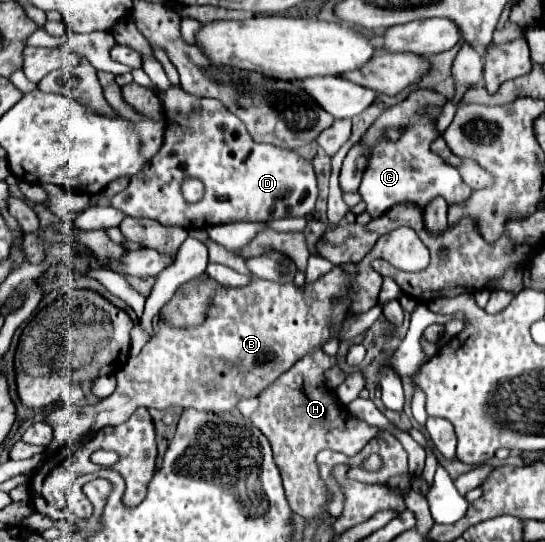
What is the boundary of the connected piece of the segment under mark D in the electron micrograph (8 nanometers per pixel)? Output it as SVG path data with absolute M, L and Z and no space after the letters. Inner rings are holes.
M180 86L168 88L160 96L166 110L166 136L160 152L144 166L140 174L130 178L126 190L116 194L110 204L122 210L126 216L134 218L152 218L160 224L176 224L182 228L206 228L214 224L240 222L240 220L272 220L272 218L290 218L290 216L306 216L318 196L316 176L312 164L298 156L292 150L278 148L272 144L258 144L252 140L250 132L220 100L212 98L196 98L186 94ZM184 176L196 176L204 182L206 194L200 202L188 204L180 194L180 182Z

